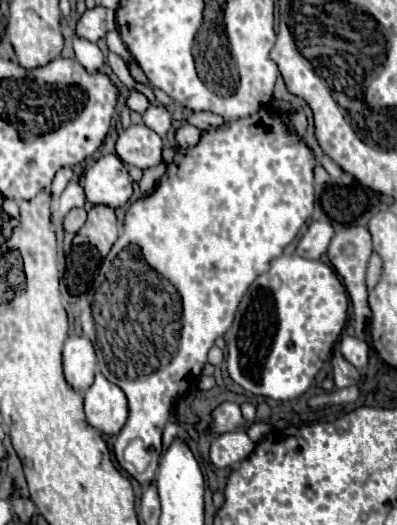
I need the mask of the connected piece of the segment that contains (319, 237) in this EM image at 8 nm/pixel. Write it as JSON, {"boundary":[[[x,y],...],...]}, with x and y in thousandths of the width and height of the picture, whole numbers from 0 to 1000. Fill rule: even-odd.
{"boundary":[[[793,419],[778,427],[773,446],[753,457],[748,484],[763,491],[798,495],[824,480],[839,450],[844,450],[844,438],[839,438],[834,419]]]}

